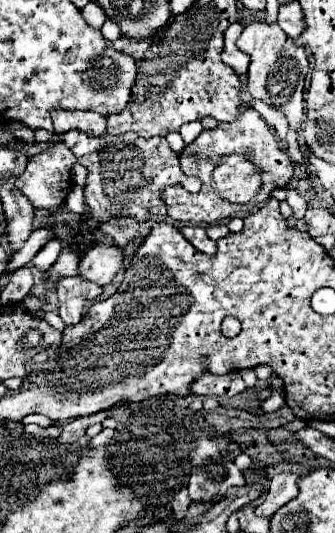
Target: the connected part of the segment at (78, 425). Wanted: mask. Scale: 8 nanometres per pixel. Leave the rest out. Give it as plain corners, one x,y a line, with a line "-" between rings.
112,409
102,411
102,413
96,413
96,415
92,415
92,417
78,417
78,419
70,421
68,425
62,427
62,435
60,435
56,441
66,443
66,445
78,441
78,439
84,435
84,431
86,431
88,425
92,425
92,423
102,423
102,421
110,415
110,411
112,411

